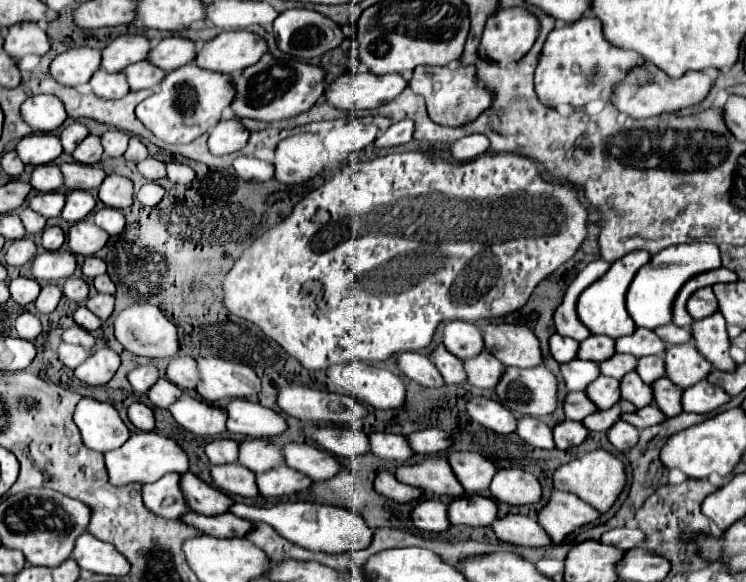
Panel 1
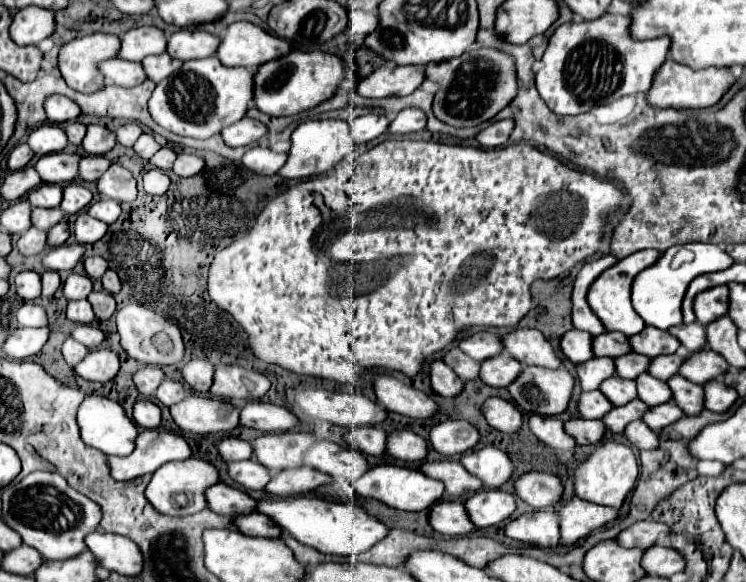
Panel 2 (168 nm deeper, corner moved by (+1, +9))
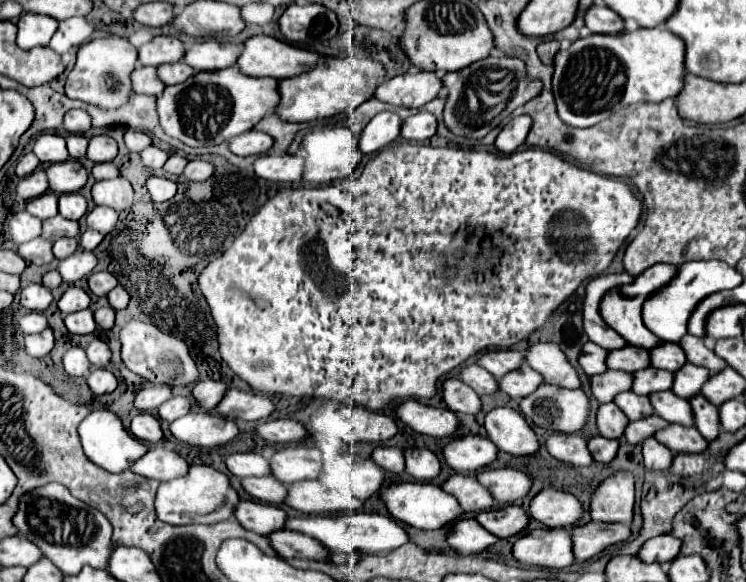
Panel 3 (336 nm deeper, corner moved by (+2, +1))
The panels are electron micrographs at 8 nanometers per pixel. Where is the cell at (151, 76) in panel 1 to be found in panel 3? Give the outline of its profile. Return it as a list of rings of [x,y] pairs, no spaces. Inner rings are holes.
[[[177,62],[177,64],[161,64],[159,68],[159,76],[165,84],[181,84],[183,80],[187,80],[189,76],[195,74],[195,70],[191,66],[187,66],[185,62]]]

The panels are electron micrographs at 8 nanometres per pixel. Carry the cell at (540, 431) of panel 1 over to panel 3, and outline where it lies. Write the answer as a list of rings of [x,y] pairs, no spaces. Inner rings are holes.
[[[553,434],[547,438],[547,450],[553,458],[573,466],[593,464],[593,456],[587,448],[587,440],[581,434]]]

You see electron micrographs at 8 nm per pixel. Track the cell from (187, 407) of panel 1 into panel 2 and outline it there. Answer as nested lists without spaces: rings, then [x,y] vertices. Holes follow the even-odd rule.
[[[190,394],[182,402],[170,406],[174,422],[194,434],[226,432],[238,426],[238,408],[212,396]]]

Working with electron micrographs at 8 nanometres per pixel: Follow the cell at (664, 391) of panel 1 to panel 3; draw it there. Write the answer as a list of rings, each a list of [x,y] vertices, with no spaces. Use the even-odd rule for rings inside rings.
[[[697,396],[697,400],[691,400],[693,412],[695,412],[695,426],[705,436],[705,440],[713,442],[719,436],[719,410],[713,406],[705,396]]]

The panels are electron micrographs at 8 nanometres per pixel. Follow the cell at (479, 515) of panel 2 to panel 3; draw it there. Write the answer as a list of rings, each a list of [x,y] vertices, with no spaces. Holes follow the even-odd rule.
[[[509,504],[505,508],[495,508],[495,510],[487,510],[477,514],[477,522],[493,532],[497,538],[511,538],[521,534],[527,524],[529,524],[529,516],[523,508]]]

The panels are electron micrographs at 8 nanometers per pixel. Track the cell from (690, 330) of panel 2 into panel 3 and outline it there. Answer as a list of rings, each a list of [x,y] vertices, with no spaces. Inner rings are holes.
[[[685,336],[685,340],[681,340],[681,348],[687,354],[687,360],[691,364],[697,366],[705,366],[709,368],[713,374],[719,374],[723,368],[727,368],[727,362],[723,358],[719,358],[711,348],[705,346],[705,342],[697,336]]]

